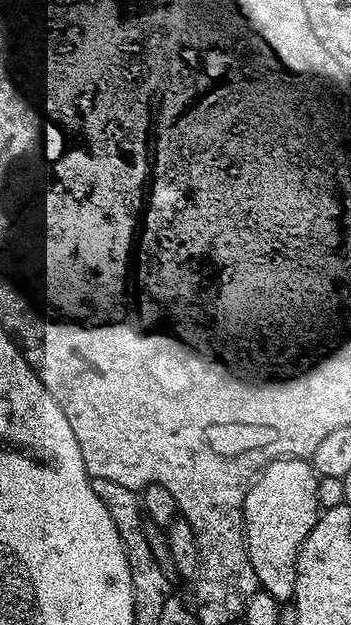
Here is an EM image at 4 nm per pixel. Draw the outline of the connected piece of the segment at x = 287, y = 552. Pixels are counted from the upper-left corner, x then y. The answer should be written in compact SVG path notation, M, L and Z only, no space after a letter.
M280 458L261 470L244 501L244 541L250 564L254 564L254 576L258 576L259 589L281 604L295 595L298 552L322 513L316 495L317 481L311 461Z

